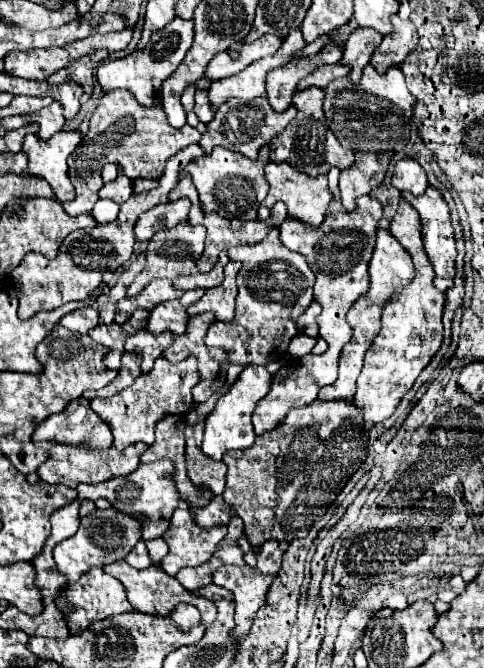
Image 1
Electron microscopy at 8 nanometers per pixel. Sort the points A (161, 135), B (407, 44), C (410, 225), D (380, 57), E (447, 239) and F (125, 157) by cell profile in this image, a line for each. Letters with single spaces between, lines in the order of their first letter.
A F
B D
C
E

